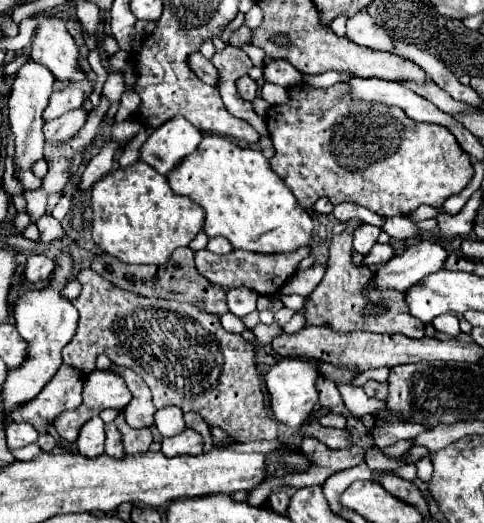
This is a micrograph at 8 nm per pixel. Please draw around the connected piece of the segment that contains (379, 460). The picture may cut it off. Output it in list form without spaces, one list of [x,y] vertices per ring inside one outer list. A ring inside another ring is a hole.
[[[376,446],[369,448],[365,452],[365,462],[372,473],[378,470],[394,470],[402,467],[405,462],[402,458],[389,458],[384,456]]]

